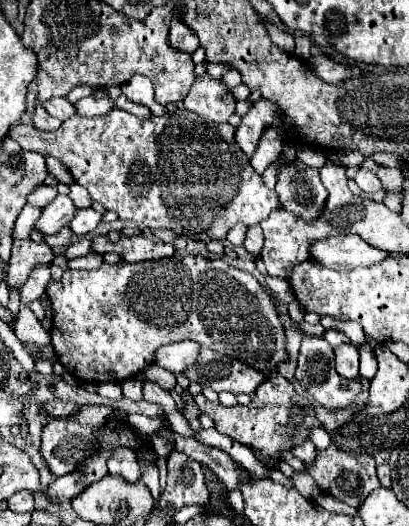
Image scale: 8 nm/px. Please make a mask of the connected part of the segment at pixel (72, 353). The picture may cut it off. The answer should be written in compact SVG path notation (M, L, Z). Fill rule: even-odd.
M170 256L138 264L108 264L96 270L64 270L62 280L46 286L54 310L52 346L58 360L84 382L122 382L136 376L154 362L154 352L162 344L194 340L214 352L236 358L262 374L276 372L280 364L288 362L286 328L278 316L272 296L258 280L236 270L222 260L208 260L202 256Z

